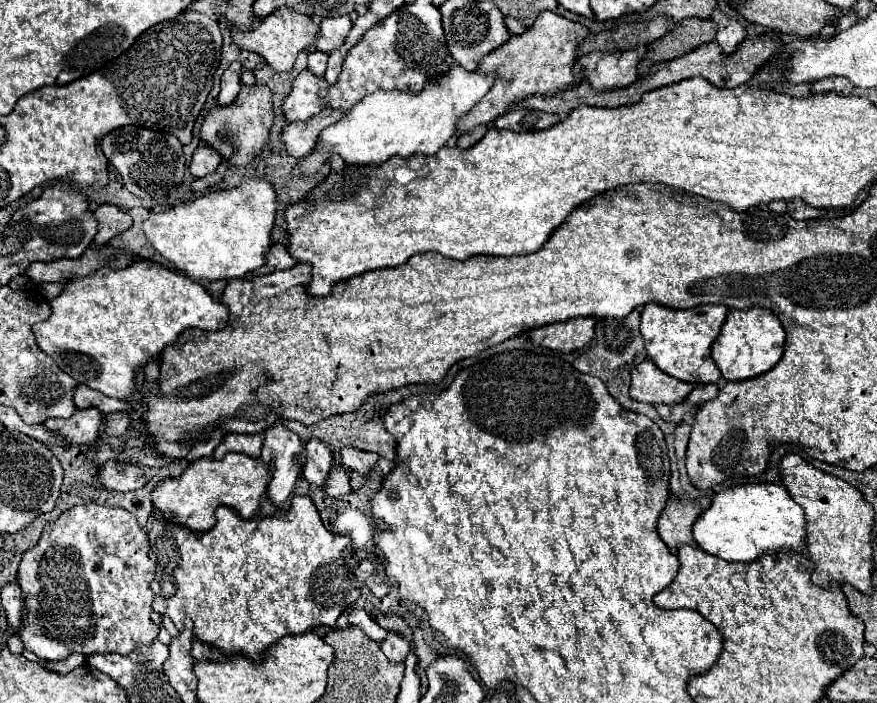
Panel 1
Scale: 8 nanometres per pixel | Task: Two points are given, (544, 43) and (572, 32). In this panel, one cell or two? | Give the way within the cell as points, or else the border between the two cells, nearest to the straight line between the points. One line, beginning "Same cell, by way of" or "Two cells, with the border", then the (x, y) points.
Same cell, by way of (546, 29)

